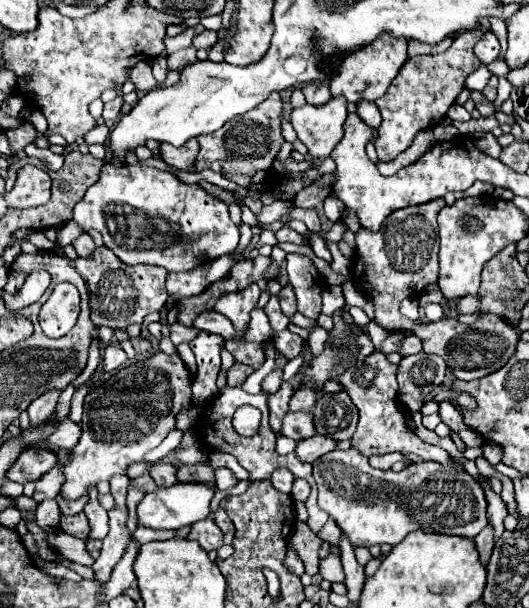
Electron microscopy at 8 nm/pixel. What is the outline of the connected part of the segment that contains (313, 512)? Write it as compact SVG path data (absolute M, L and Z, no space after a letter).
M312 483L312 493L310 493L310 497L308 497L308 501L306 501L306 507L308 507L308 525L314 529L314 531L320 531L322 527L324 527L324 523L328 521L328 515L318 507L318 503L316 503L316 483Z

